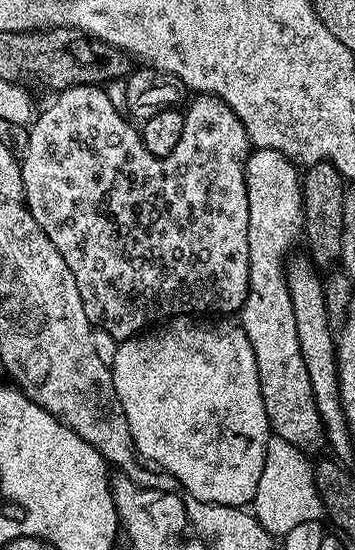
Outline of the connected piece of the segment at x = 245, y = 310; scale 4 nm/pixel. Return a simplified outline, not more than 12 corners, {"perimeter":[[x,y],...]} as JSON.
{"perimeter":[[256,148],[244,175],[250,276],[238,325],[271,433],[324,442],[286,259],[302,174]]}

